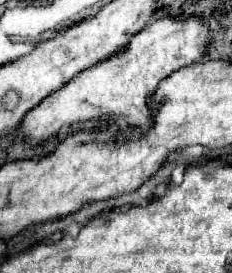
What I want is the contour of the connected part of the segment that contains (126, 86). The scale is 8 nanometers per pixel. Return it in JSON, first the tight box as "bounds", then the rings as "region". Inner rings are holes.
{"bounds":[17,18,213,140],"region":[[[155,18],[155,22],[149,22],[139,34],[135,34],[135,38],[131,38],[127,50],[121,50],[121,54],[113,54],[111,58],[99,62],[99,66],[91,66],[91,70],[83,70],[83,74],[67,82],[63,90],[57,90],[55,94],[47,96],[37,108],[33,108],[23,118],[17,130],[19,140],[45,140],[57,134],[63,126],[87,120],[115,122],[117,118],[125,118],[127,126],[151,126],[147,98],[155,92],[157,84],[163,78],[183,66],[201,62],[211,38],[213,32],[203,18],[187,18],[185,22],[175,18]]]}

